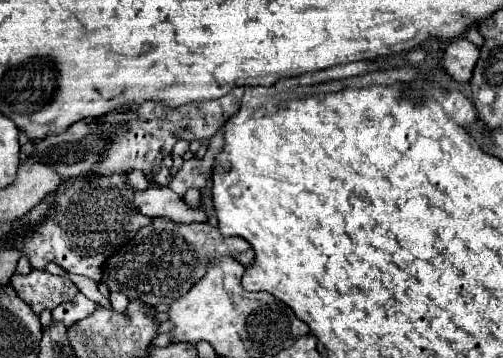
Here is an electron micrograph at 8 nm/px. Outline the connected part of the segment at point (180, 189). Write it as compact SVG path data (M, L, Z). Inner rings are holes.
M193 158L193 160L187 160L187 162L183 162L181 170L173 176L173 182L169 184L169 188L171 188L173 192L177 192L179 196L185 196L185 192L187 192L191 186L195 186L195 188L201 190L201 188L209 186L213 170L215 170L215 168L211 168L211 172L205 174L205 172L201 170L201 160L195 160L195 158Z

